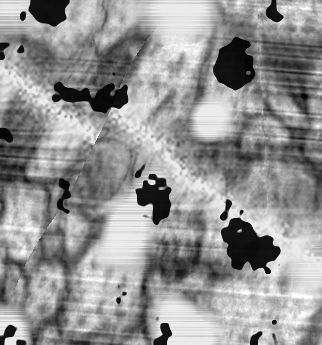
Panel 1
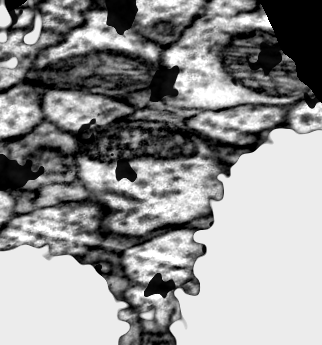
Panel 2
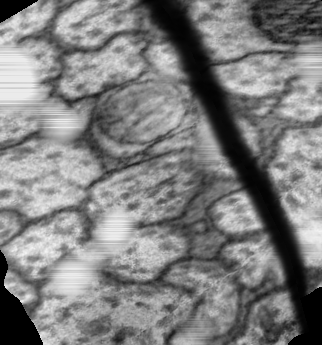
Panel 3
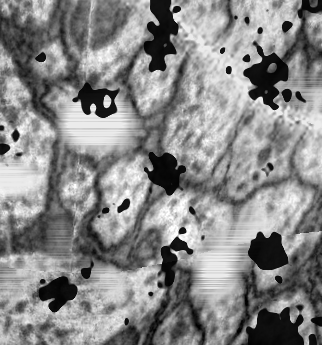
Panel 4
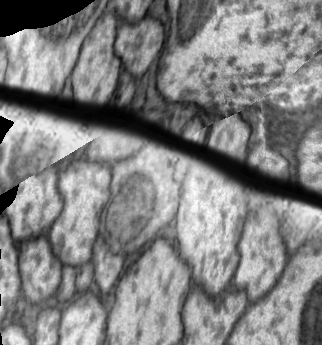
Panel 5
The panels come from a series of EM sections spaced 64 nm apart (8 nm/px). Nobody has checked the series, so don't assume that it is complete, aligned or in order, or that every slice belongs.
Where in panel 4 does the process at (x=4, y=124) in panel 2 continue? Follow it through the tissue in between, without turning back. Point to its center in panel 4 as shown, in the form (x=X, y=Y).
(x=318, y=156)

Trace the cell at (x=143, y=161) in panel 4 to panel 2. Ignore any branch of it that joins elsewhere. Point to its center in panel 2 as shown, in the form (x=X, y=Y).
(x=145, y=266)

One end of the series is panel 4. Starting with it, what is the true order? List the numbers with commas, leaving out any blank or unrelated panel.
4, 5, 3, 1, 2

